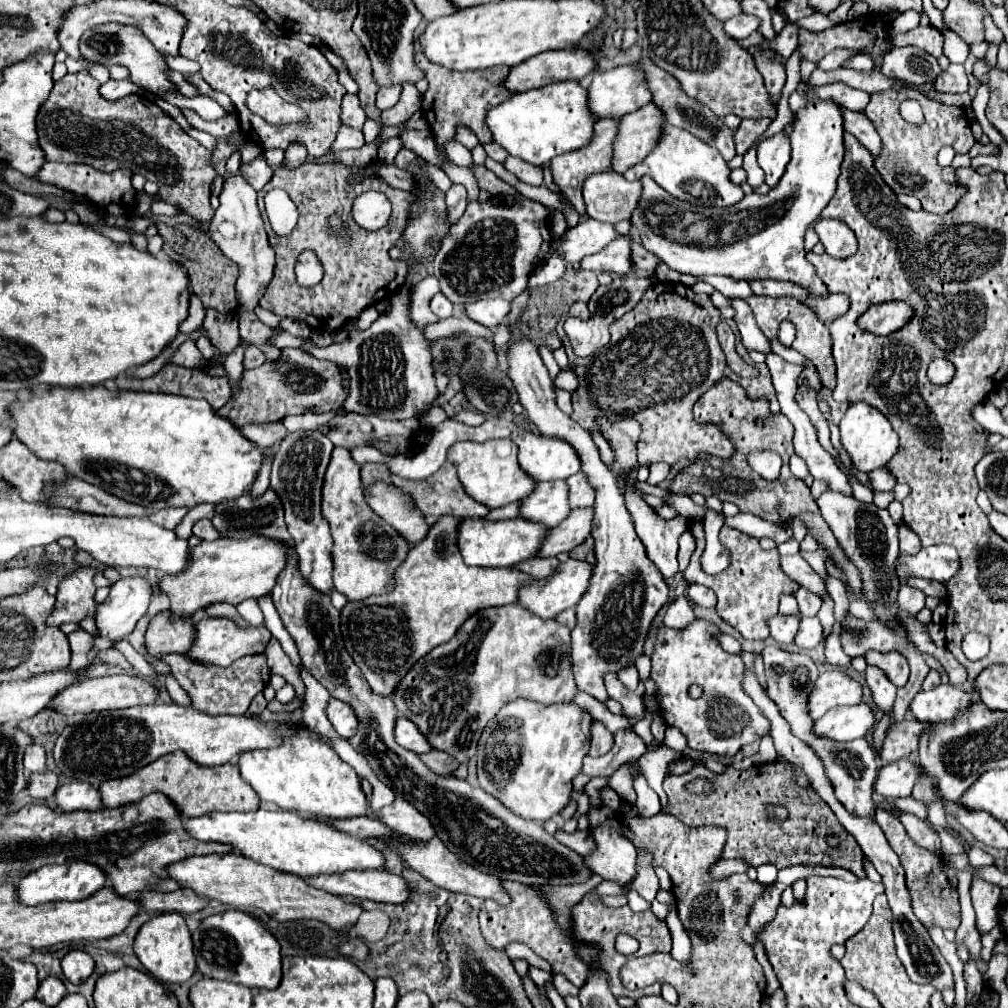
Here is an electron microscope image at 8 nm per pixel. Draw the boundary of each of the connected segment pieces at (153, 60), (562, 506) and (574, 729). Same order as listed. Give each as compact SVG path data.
M104 23L94 27L90 33L90 37L84 37L84 41L80 41L80 53L82 57L90 59L90 61L98 61L106 67L118 63L130 69L130 77L136 85L160 95L164 91L174 91L176 87L166 79L166 71L168 65L164 61L164 57L158 53L158 49L146 39L146 35L142 35L142 31L138 31L138 27L126 27L120 23Z
M558 479L554 483L536 483L534 491L520 501L518 517L542 523L546 527L556 527L568 513L568 487L566 481Z
M516 699L500 709L500 713L486 725L476 753L478 763L478 783L480 787L500 799L512 813L528 821L548 821L566 807L576 789L572 785L574 777L582 771L582 759L590 747L590 715L584 713L574 703L562 705L540 705L528 699Z

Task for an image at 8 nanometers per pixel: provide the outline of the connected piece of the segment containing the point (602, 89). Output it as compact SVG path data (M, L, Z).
M622 65L604 73L596 71L588 87L588 109L596 119L620 119L644 107L650 99L652 95L638 65Z

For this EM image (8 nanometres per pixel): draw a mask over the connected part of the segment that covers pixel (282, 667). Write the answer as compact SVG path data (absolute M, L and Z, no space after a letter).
M272 637L272 639L268 641L264 655L266 655L266 659L268 659L268 667L270 667L270 671L282 675L282 677L286 679L286 683L290 683L290 685L296 689L296 699L302 701L302 699L304 699L304 691L306 691L306 687L304 687L304 683L302 683L302 679L300 679L298 669L292 665L290 657L288 657L288 655L284 653L284 649L280 647L278 639Z

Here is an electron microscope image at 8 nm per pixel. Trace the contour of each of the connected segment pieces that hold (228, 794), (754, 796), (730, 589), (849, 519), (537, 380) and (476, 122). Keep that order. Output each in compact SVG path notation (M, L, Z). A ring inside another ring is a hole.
M182 751L162 755L128 777L104 781L98 791L104 807L122 807L150 793L162 793L174 803L176 811L186 817L200 817L212 811L256 811L260 803L256 791L242 781L236 765L226 763L226 767L198 767L198 763L186 759Z
M776 759L774 763L764 763L764 773L760 773L760 769L762 767L750 767L738 771L730 765L722 775L714 775L704 769L702 773L714 785L714 791L708 795L704 793L704 797L688 793L688 803L696 803L696 823L726 829L728 838L722 858L744 859L750 867L774 863L778 869L792 865L834 865L852 871L858 879L864 879L864 853L858 843L854 843L854 837L842 831L842 825L834 819L830 807L826 807L826 803L822 803L810 787L798 787L786 763ZM768 805L786 807L788 817L782 823L774 823L774 819L766 815ZM828 833L836 833L840 837L840 849L830 849L826 845Z
M692 519L688 521L688 531L696 537L696 551L692 553L692 565L684 571L684 579L688 583L700 583L710 587L716 597L718 605L716 611L718 615L730 623L734 629L740 631L744 639L756 641L756 639L766 639L768 637L768 625L766 621L778 613L778 601L780 595L784 593L796 593L798 583L794 583L780 567L780 557L778 551L764 551L758 543L758 539L732 529L732 527L722 527L719 533L719 540L730 549L730 567L722 571L720 575L706 575L700 569L700 555L704 551L704 529L702 529L702 519Z
M824 491L818 499L820 513L828 527L832 529L834 537L838 539L846 559L856 565L862 577L862 593L868 601L868 605L874 611L874 617L886 625L892 627L892 631L902 631L902 609L898 607L898 591L900 591L900 579L896 575L896 559L898 559L898 527L888 515L888 511L878 509L874 503L866 505L854 497Z
M522 337L517 341L510 342L507 347L509 372L508 376L518 391L520 397L520 405L526 409L528 419L538 427L542 437L554 437L554 439L562 439L566 443L570 443L570 447L574 447L580 463L582 463L582 473L586 475L588 483L594 487L596 491L596 501L594 501L594 523L592 523L592 537L594 537L594 553L596 553L596 565L592 569L592 579L590 579L590 587L586 589L586 595L582 595L582 599L578 601L576 607L576 627L572 629L572 671L574 671L574 679L578 683L580 691L590 693L594 699L598 699L600 703L604 703L608 699L608 693L604 689L602 683L602 675L608 671L618 671L626 665L632 665L636 661L636 657L642 653L642 645L648 633L648 627L654 619L654 615L658 613L658 609L668 601L668 585L664 583L660 571L654 567L654 563L650 563L650 559L646 557L646 549L640 541L640 537L634 531L634 523L632 517L626 509L626 501L624 495L612 475L612 471L602 463L600 455L598 455L598 447L594 445L590 433L586 429L582 429L578 423L574 423L566 413L562 413L556 405L556 393L554 393L554 385L552 379L548 375L546 365L542 363L542 357L538 353L538 343L534 339Z
M416 49L416 65L418 67L426 67L426 79L428 79L428 91L422 95L422 109L428 111L428 121L430 121L430 129L434 133L434 141L436 147L440 151L440 155L444 157L444 143L452 141L456 135L458 127L468 127L478 139L480 143L490 143L492 141L492 133L486 127L486 113L500 105L502 101L506 101L510 97L510 93L502 87L502 79L508 75L508 67L494 67L490 71L450 71L446 67L434 65L430 63L420 49Z

